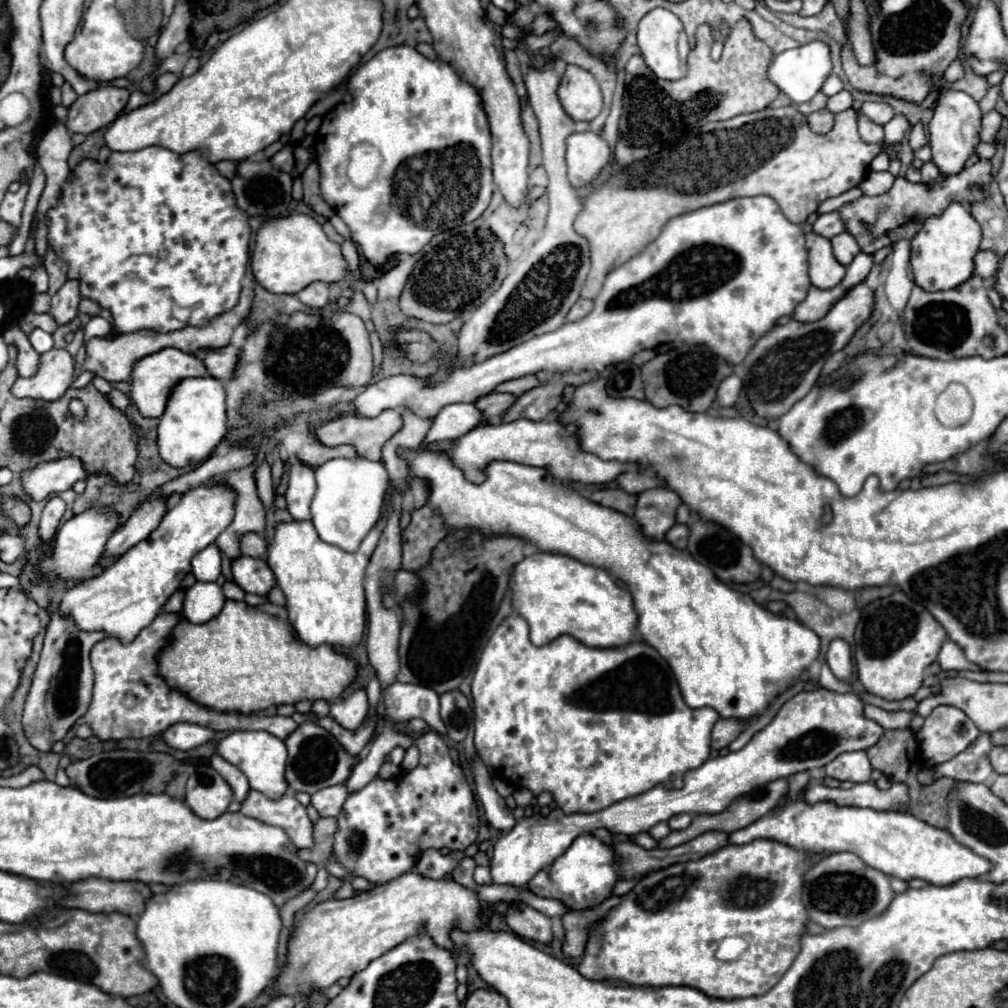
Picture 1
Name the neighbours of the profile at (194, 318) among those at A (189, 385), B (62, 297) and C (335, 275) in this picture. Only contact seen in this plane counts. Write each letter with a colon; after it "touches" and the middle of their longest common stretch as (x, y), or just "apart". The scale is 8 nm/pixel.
A: apart
B: touches (78, 286)
C: touches (250, 262)

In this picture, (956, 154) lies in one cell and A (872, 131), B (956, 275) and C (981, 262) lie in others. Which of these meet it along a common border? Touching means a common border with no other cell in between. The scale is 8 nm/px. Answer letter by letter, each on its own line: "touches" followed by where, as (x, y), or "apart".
A: apart
B: apart
C: apart

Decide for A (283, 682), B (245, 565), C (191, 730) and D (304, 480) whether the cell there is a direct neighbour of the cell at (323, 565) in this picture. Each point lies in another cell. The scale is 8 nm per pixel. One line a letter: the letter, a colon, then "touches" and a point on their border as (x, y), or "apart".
A: touches (299, 637)
B: touches (271, 570)
C: apart
D: touches (301, 519)

